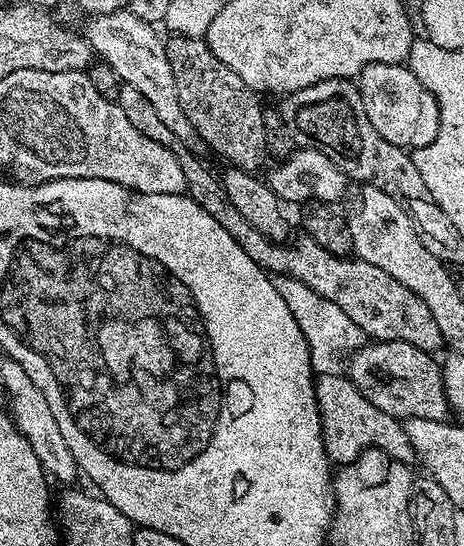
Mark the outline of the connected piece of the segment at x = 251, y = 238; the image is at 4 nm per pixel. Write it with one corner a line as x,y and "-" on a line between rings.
121,84
119,89
118,105
124,109
128,121
140,133
163,145
180,163
180,169
184,169
185,194
190,196
208,217
216,217
224,229
228,229
232,241
252,257
268,273
275,273
277,276
286,276
296,278
308,285
308,288
314,289
316,293
326,297
336,305
344,309
352,321
363,330
371,340
381,341
383,339
399,339
408,341
416,345
416,349
437,352
437,347
443,346
442,334
436,325
436,320
432,317
432,312
428,310
428,305
408,289
408,285
400,285
396,277
388,277
384,269
376,265
368,265
368,261
357,257
347,257
344,255
333,255
328,253
328,249
320,249
316,241
299,237
295,243
275,241
264,237
260,229
252,229
244,217
240,217
240,212
232,206
232,201
228,201
228,193
224,193
221,178
217,174
213,175
204,164
198,160
199,156
190,151
184,141
168,128
164,121
157,116
156,109
149,104
148,97
126,84

